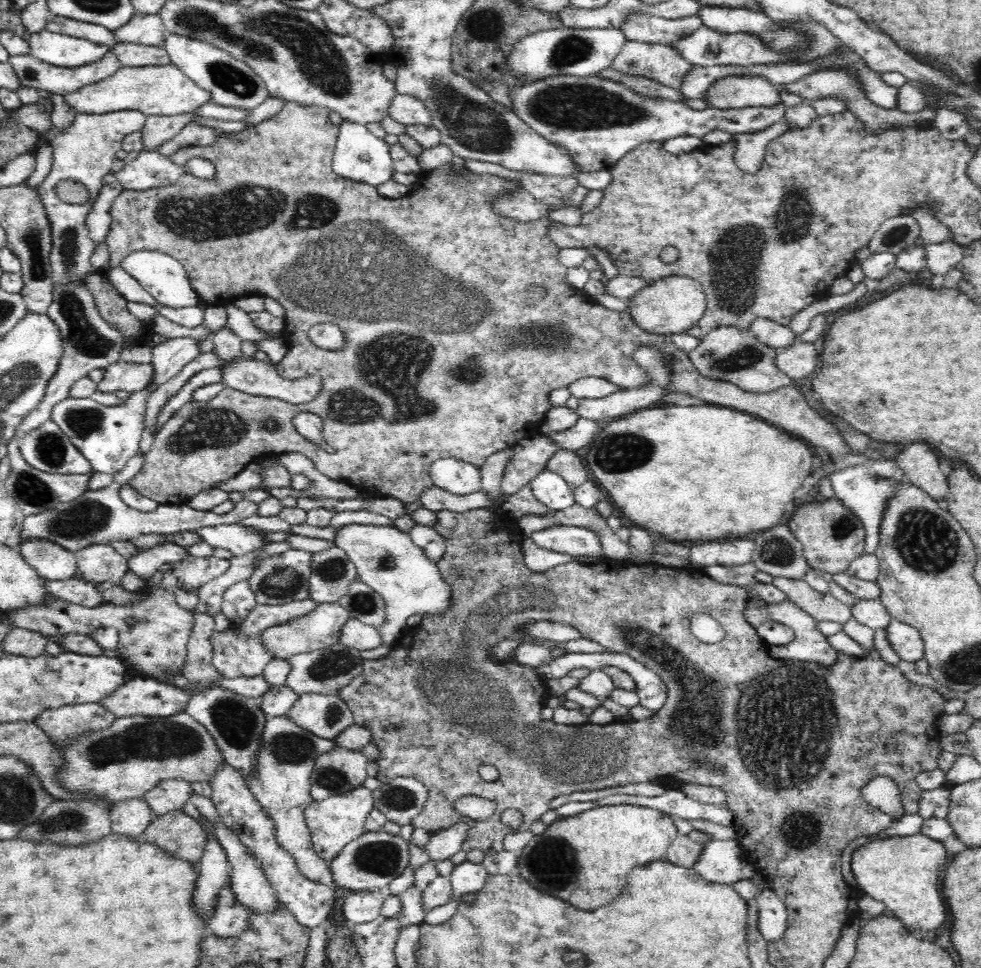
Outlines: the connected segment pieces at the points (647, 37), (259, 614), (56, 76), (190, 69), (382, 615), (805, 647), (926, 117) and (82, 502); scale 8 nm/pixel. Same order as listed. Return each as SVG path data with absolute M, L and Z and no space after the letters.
M632 14L624 22L621 32L628 41L675 47L679 40L700 28L703 28L703 23L696 15L670 20L652 14Z
M294 601L280 605L260 605L248 612L246 620L241 624L241 632L252 636L254 632L262 632L271 626L286 624L289 620L306 616L318 607L316 601Z
M110 51L107 56L102 58L102 60L78 68L53 66L34 58L34 56L30 54L17 56L11 55L7 62L10 64L10 67L14 69L14 74L18 75L21 87L47 90L51 94L57 94L63 97L69 95L71 92L79 91L86 85L104 80L106 77L112 76L118 69L123 68L120 65L120 62L116 59L116 56Z
M168 35L163 48L171 63L180 69L198 87L210 93L210 101L223 107L248 111L260 106L269 96L266 83L250 66L228 55L224 50L194 40L193 37Z
M360 578L350 585L349 591L340 598L339 604L352 618L374 628L380 628L387 621L383 597Z
M789 599L782 604L770 604L764 605L763 608L746 608L744 610L744 619L748 624L757 629L761 624L768 621L778 622L780 624L788 626L794 631L795 639L784 646L773 646L769 649L770 656L776 659L790 659L806 661L807 663L819 663L819 664L835 664L838 660L836 651L830 646L830 639L824 637L818 627L816 627L816 619L813 619L808 613L800 609L794 602Z
M819 70L804 78L791 82L790 84L776 84L776 91L778 93L790 92L798 94L804 100L820 100L821 98L834 98L844 101L844 111L853 114L856 120L863 126L866 135L875 135L882 131L888 130L910 130L916 128L917 130L926 130L926 128L934 127L934 120L936 118L937 110L931 106L926 106L918 112L902 112L897 108L882 108L872 104L866 99L860 83L856 81L856 77L852 77L848 71L844 70Z
M120 474L114 478L110 486L99 490L88 490L78 500L62 503L57 508L25 517L24 530L21 540L36 538L50 539L56 544L61 544L70 552L76 552L81 548L93 544L112 544L114 542L132 542L146 534L174 534L185 531L197 531L200 528L238 524L244 522L249 516L256 515L257 505L248 500L236 502L230 512L214 514L212 511L197 511L187 504L171 505L160 503L159 506L142 512L131 508L122 501L119 496L121 483L128 478L129 474Z

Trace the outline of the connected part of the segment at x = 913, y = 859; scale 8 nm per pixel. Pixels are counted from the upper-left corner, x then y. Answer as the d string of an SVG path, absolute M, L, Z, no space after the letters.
M922 833L885 839L866 839L863 845L853 852L851 858L851 872L857 884L856 890L883 902L885 908L892 910L893 916L902 921L908 931L934 930L946 920L946 906L938 894L938 875L941 875L940 868L947 863L946 853L941 841L932 840Z

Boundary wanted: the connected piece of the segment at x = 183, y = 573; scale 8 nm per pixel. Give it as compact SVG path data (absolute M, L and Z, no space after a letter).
M190 555L181 563L175 563L172 570L179 582L199 588L206 582L224 574L224 571L228 570L229 564L229 560L216 558L214 555L208 558Z

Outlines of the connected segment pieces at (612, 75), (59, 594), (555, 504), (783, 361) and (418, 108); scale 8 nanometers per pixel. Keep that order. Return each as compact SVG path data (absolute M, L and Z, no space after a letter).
M611 66L610 68L606 68L606 70L602 70L602 72L598 74L604 78L613 80L614 82L621 82L628 88L634 90L634 92L639 92L650 98L665 98L666 100L680 101L683 103L688 100L688 98L682 95L681 90L664 86L651 78L620 72Z
M72 576L66 580L42 579L42 588L46 589L58 599L66 600L73 604L80 604L86 607L96 607L104 600L99 592L97 584L84 580L79 576Z
M542 470L529 484L534 496L549 510L566 510L575 504L573 489L562 476Z
M799 339L792 346L778 350L774 363L794 382L807 378L811 372L818 370L820 364L814 344Z
M400 93L392 99L389 113L390 117L406 126L432 126L432 116L434 116L421 100L415 96Z

